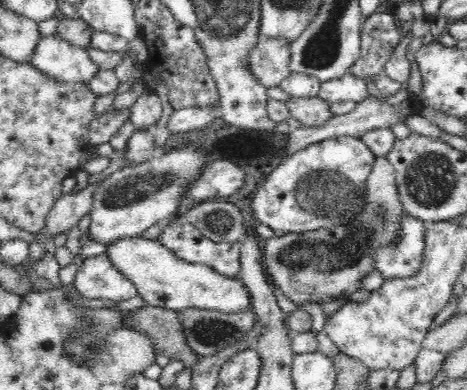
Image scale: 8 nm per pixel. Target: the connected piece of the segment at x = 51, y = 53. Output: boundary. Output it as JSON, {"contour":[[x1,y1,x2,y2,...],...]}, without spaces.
{"contour":[[57,33,50,37,40,35,30,63,49,77,68,83,88,84,99,69,86,48,72,45]]}

